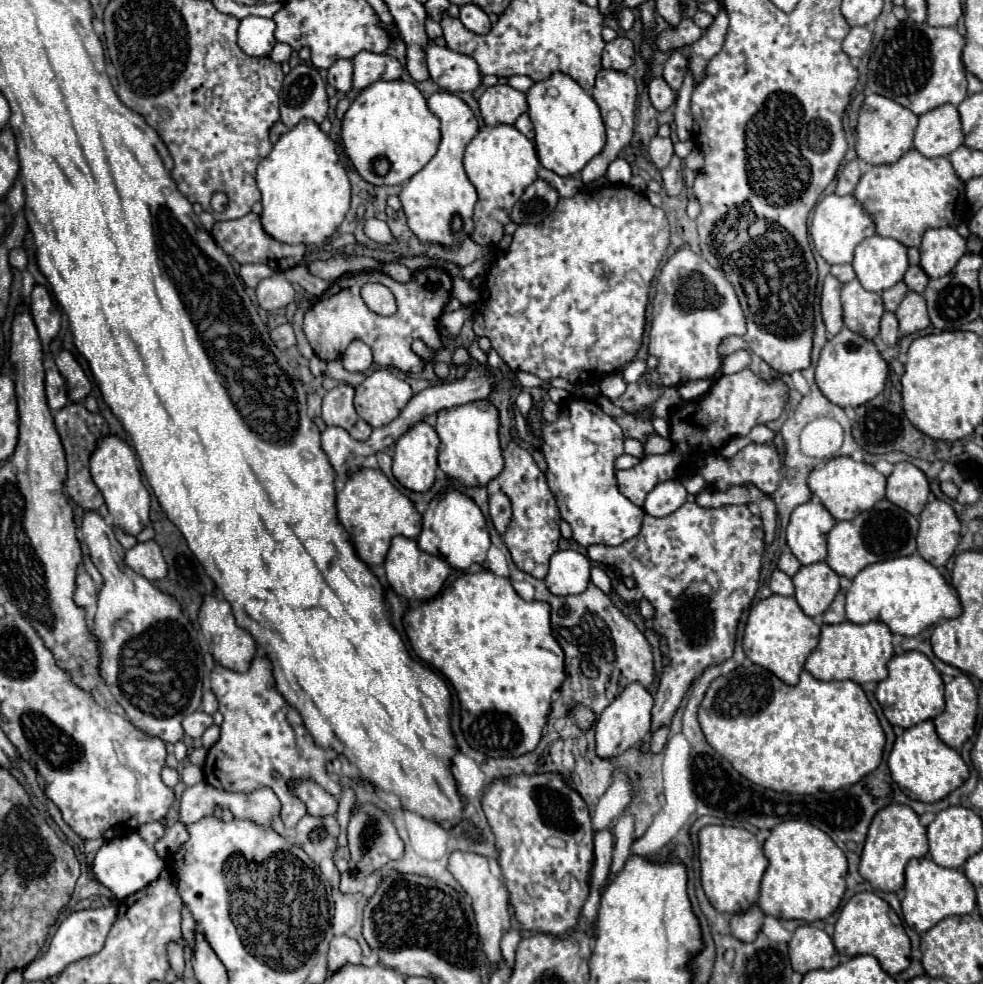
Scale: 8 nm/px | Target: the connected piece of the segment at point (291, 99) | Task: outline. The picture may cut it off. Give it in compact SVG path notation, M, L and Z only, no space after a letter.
M298 64L284 78L284 86L280 90L280 118L292 128L300 118L312 118L314 122L322 122L328 114L328 96L326 82L320 72L312 64Z

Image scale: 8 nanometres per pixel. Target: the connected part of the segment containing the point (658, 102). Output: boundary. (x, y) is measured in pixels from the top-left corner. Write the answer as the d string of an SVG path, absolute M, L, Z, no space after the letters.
M656 76L656 78L652 78L652 80L648 82L648 92L650 92L650 102L652 102L652 106L654 106L658 112L668 110L668 108L676 102L676 96L678 96L678 92L672 90L672 88L664 82L664 78L660 78L660 76Z

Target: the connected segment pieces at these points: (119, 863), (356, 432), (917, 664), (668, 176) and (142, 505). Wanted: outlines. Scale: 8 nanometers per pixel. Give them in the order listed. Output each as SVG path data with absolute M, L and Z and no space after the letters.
M130 832L130 834L124 834L124 836L116 836L112 840L108 840L96 854L94 858L94 874L96 874L96 880L100 884L104 884L106 888L112 890L112 894L118 898L118 900L124 900L128 898L130 894L142 890L144 886L148 886L150 882L154 882L160 872L164 870L166 862L158 856L158 852L148 846L138 832Z
M358 420L350 430L352 438L356 438L356 440L366 440L370 436L370 432L372 432L372 426L368 426L364 420Z
M904 652L888 662L888 678L878 684L876 700L892 726L910 728L936 718L944 710L944 682L922 652Z
M674 154L670 164L662 170L662 178L664 178L664 188L670 196L678 196L682 186L684 186L684 176L682 176L682 168L680 168L680 158Z
M118 436L102 438L90 458L90 474L92 474L94 484L98 486L98 490L104 496L104 502L112 516L114 528L120 528L122 532L126 532L130 536L138 536L142 532L142 528L150 522L150 494L148 494L146 486L142 484L138 460L136 460L136 454L132 452L132 448Z

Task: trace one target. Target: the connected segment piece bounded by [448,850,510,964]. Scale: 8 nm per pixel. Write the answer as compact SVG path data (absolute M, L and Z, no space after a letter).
M454 850L448 858L448 870L458 880L458 884L464 888L464 892L472 898L472 908L474 908L474 916L476 916L476 924L478 924L478 934L482 938L486 958L492 964L500 962L500 958L502 958L500 956L500 938L502 938L504 932L510 930L508 892L506 892L504 884L496 876L492 876L490 866L488 866L488 858L484 858L480 854Z

